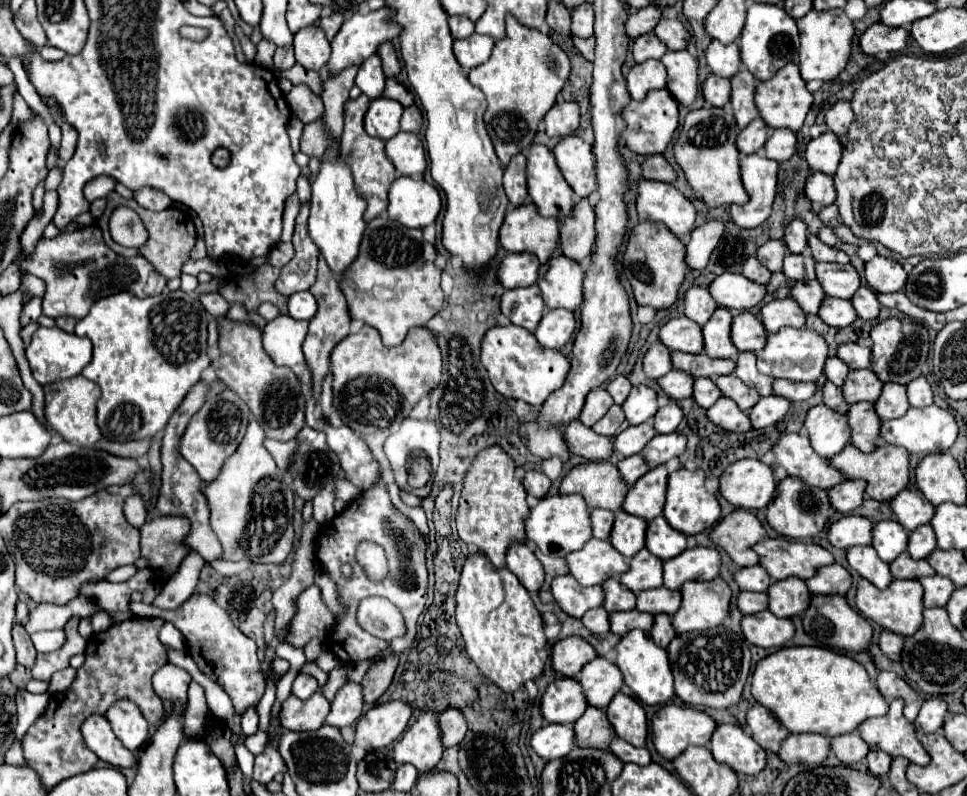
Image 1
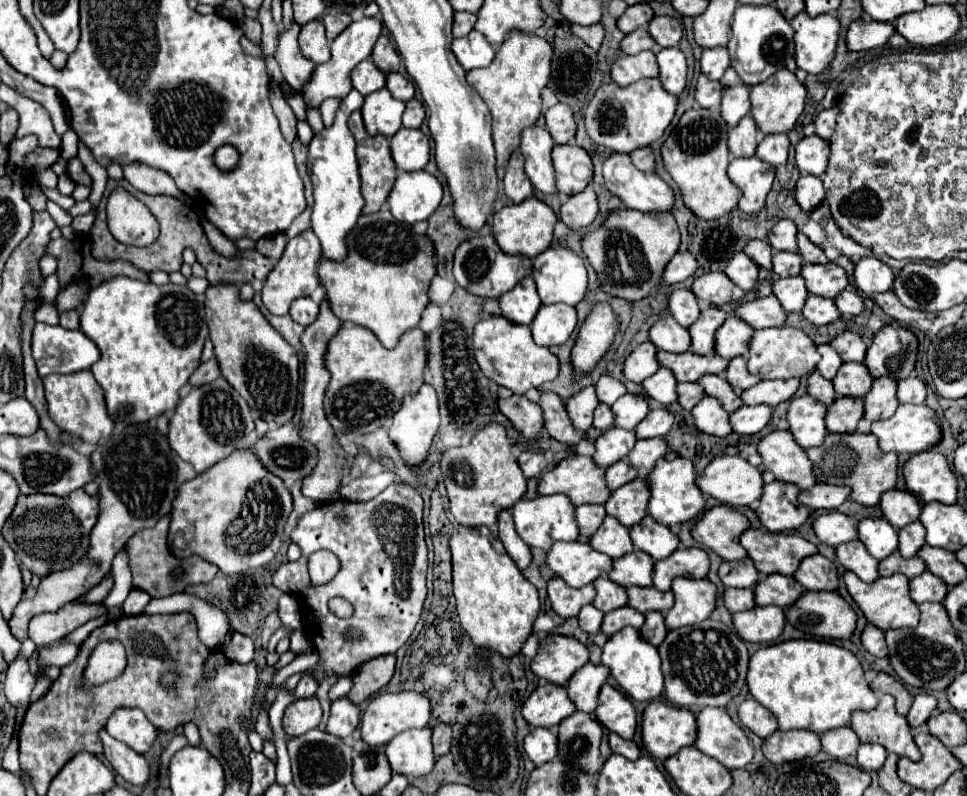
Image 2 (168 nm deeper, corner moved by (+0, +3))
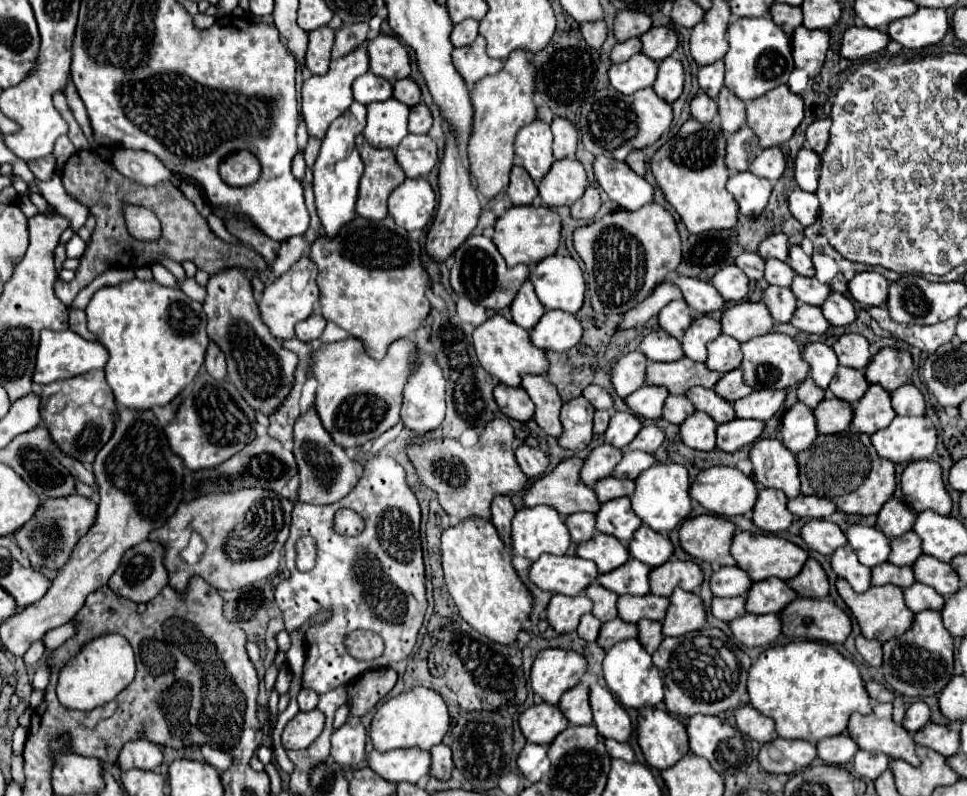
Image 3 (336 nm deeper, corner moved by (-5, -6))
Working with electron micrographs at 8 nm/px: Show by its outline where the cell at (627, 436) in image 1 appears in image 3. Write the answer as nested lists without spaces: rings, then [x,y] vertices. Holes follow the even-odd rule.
[[[600,444],[584,460],[584,468],[582,468],[580,476],[588,486],[592,486],[594,482],[610,476],[614,472],[614,468],[620,464],[620,460],[622,460],[622,450],[618,450],[610,444]]]

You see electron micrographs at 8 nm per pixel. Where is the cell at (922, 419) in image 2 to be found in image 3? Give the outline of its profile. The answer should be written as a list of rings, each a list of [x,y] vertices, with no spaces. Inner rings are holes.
[[[896,416],[892,424],[870,436],[876,452],[894,464],[930,458],[936,450],[938,430],[928,416]]]

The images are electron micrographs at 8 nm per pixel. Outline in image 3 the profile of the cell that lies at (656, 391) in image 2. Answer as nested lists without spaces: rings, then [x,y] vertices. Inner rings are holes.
[[[642,386],[634,394],[626,398],[626,404],[636,416],[642,418],[660,418],[664,412],[664,402],[668,398],[668,390],[662,386]]]

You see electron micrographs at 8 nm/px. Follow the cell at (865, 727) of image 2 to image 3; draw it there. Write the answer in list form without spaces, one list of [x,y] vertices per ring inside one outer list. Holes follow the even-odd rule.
[[[876,704],[868,716],[854,714],[848,724],[848,734],[860,750],[884,752],[892,760],[900,758],[912,766],[920,764],[912,736],[902,724],[892,720],[892,704]]]

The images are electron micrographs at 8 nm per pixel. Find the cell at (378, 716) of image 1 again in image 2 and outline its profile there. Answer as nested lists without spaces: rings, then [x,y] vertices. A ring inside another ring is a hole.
[[[399,691],[399,693],[379,693],[369,703],[361,721],[361,737],[369,745],[385,745],[397,733],[407,729],[423,729],[431,719],[431,703],[423,693],[417,691]]]

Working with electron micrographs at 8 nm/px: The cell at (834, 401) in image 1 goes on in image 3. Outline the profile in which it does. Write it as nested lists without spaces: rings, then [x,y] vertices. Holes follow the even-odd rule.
[[[808,378],[806,382],[802,382],[802,384],[798,386],[798,400],[804,402],[804,404],[806,404],[808,408],[812,408],[812,410],[822,402],[824,396],[826,396],[826,392],[824,392],[820,386],[816,386],[812,378]]]

